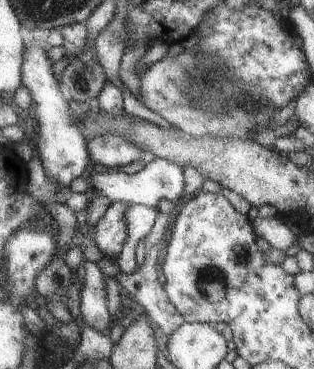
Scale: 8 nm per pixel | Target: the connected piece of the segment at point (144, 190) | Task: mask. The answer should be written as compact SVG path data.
M155 157L155 159L147 161L145 169L141 169L135 175L127 175L127 173L121 173L121 171L107 171L107 173L95 173L95 171L91 173L89 171L89 175L91 175L93 185L99 191L103 191L103 195L109 197L111 203L147 205L147 207L153 207L153 209L157 209L163 199L177 201L179 197L183 197L183 191L185 191L185 185L187 185L183 165L167 161L167 159L161 159L161 157Z

